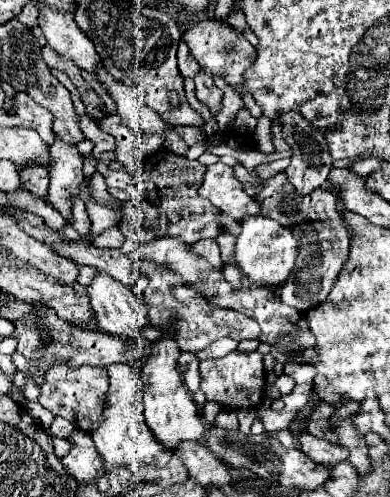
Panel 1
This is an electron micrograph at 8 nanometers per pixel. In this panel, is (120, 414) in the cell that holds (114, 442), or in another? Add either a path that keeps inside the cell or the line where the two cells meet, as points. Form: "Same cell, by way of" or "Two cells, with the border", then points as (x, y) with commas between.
Same cell, by way of (117, 428)

